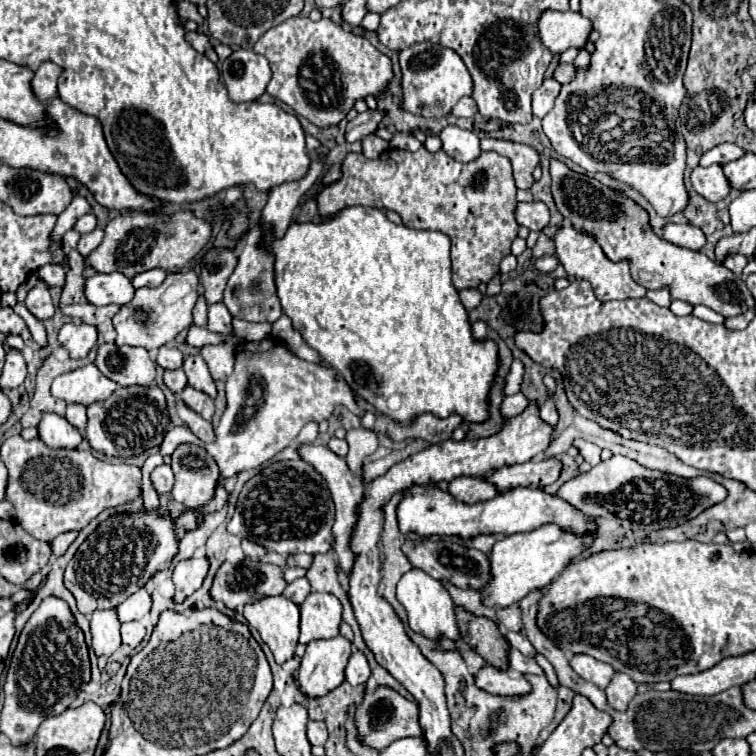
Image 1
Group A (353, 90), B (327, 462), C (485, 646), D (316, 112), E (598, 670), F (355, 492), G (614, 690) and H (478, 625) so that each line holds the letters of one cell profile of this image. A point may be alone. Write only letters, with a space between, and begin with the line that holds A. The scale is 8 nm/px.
A D
B F
C H
E
G

